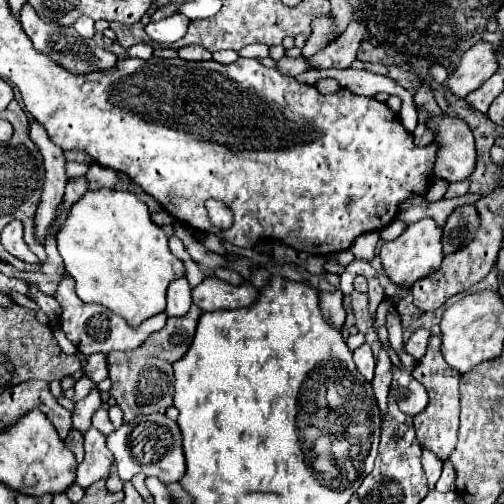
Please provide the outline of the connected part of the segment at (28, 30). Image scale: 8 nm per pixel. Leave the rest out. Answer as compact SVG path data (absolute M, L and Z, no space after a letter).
M25 2L25 6L21 8L21 14L19 14L19 20L23 24L23 30L25 34L31 38L35 50L47 54L51 60L55 60L57 64L61 64L63 68L71 70L71 72L79 72L79 74L85 74L85 72L93 72L93 70L107 70L111 66L115 66L117 62L117 56L109 50L103 50L101 46L95 44L95 40L85 40L81 38L73 26L57 26L57 24L49 24L49 22L43 22L37 12Z

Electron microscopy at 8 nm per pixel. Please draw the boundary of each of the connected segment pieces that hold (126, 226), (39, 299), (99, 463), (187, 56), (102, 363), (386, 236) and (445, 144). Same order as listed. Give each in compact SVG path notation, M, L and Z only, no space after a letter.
M89 190L71 208L57 232L57 250L65 262L65 272L75 278L77 296L85 302L97 302L123 316L131 326L165 310L165 290L171 278L185 274L183 262L169 252L165 232L153 224L147 206L133 194L121 190Z
M28 285L28 288L30 300L40 306L40 309L49 317L50 321L58 320L62 312L58 302L53 297L40 292L36 285Z
M89 428L85 432L85 458L77 466L75 484L87 490L93 482L107 478L113 464L113 454L109 454L105 446L105 436L97 428Z
M183 46L177 52L183 60L211 60L211 52L203 46Z
M93 354L93 356L89 356L89 364L87 364L87 370L85 370L85 376L89 376L95 384L99 384L101 380L105 380L109 376L107 356L105 354Z
M393 220L389 226L385 226L385 228L379 230L379 236L381 236L383 240L393 240L393 238L401 236L401 232L405 230L405 226L407 226L407 224L403 224L403 222L399 222L399 220Z
M449 114L429 116L425 126L435 134L437 162L433 176L447 182L465 180L475 168L475 142L465 120Z

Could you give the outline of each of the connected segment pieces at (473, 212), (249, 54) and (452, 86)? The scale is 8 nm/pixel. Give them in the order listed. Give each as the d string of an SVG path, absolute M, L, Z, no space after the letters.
M475 204L455 208L443 226L443 252L451 254L467 246L475 238L479 224L479 212Z
M249 44L243 50L239 50L239 56L243 56L243 58L265 58L265 56L269 56L269 46Z
M481 40L463 54L461 64L449 78L449 90L455 96L465 98L469 92L485 84L495 70L497 70L497 56L493 56L493 46Z

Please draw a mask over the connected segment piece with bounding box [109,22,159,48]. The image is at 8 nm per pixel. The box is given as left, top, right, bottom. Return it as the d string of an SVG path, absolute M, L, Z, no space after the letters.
M111 22L109 28L117 34L117 42L119 42L121 46L125 46L125 48L131 48L131 46L135 46L135 44L145 42L151 44L154 48L159 47L158 44L149 40L149 36L147 36L141 22L131 24L131 26L121 24L121 22Z

